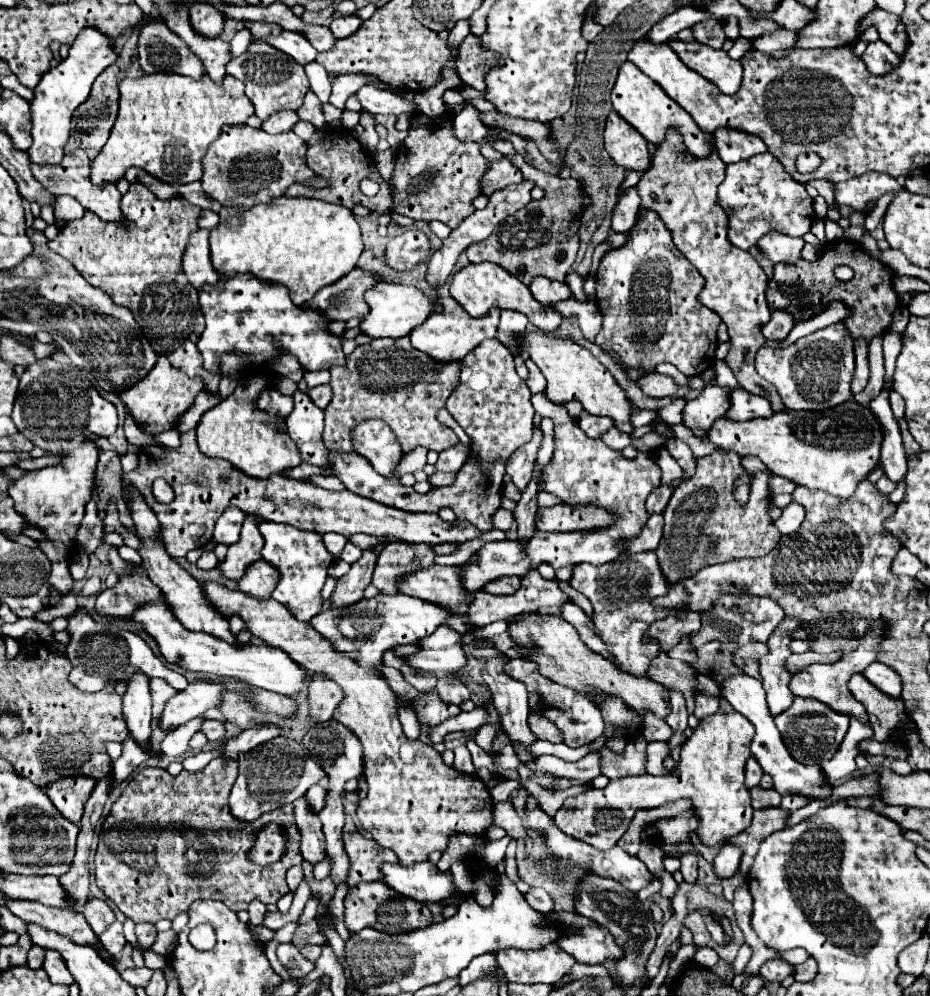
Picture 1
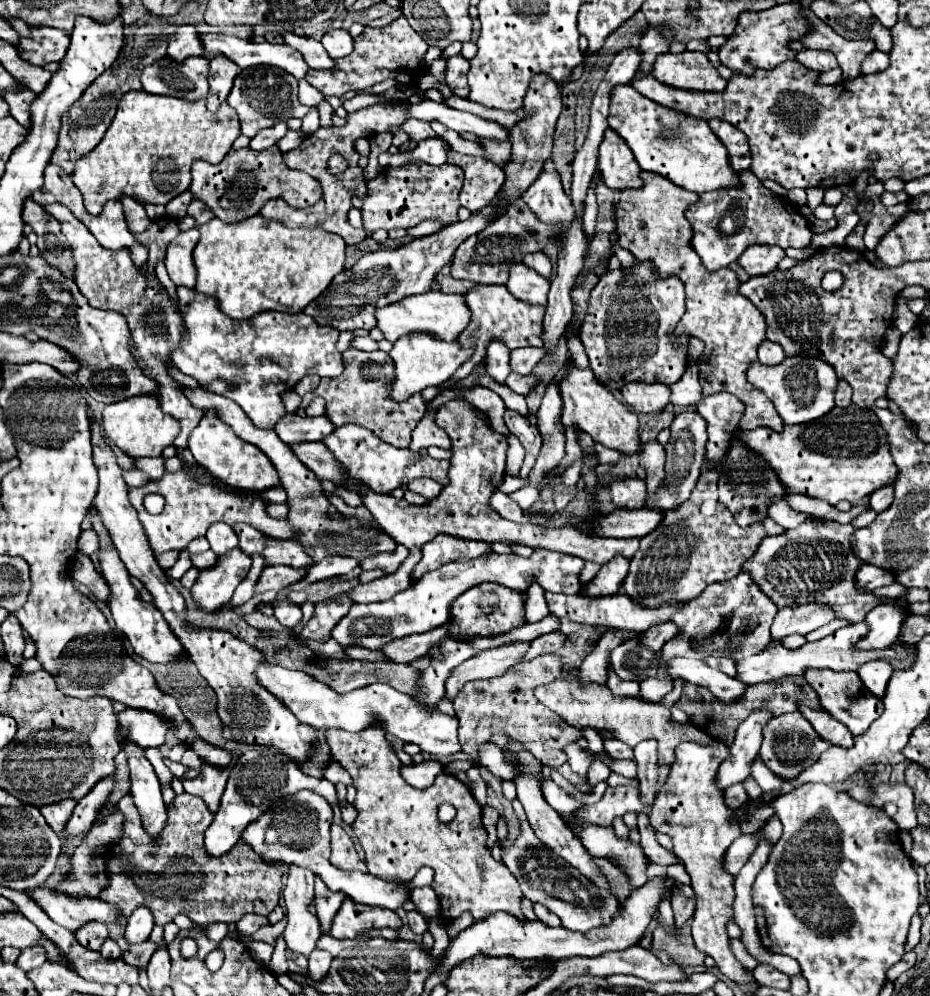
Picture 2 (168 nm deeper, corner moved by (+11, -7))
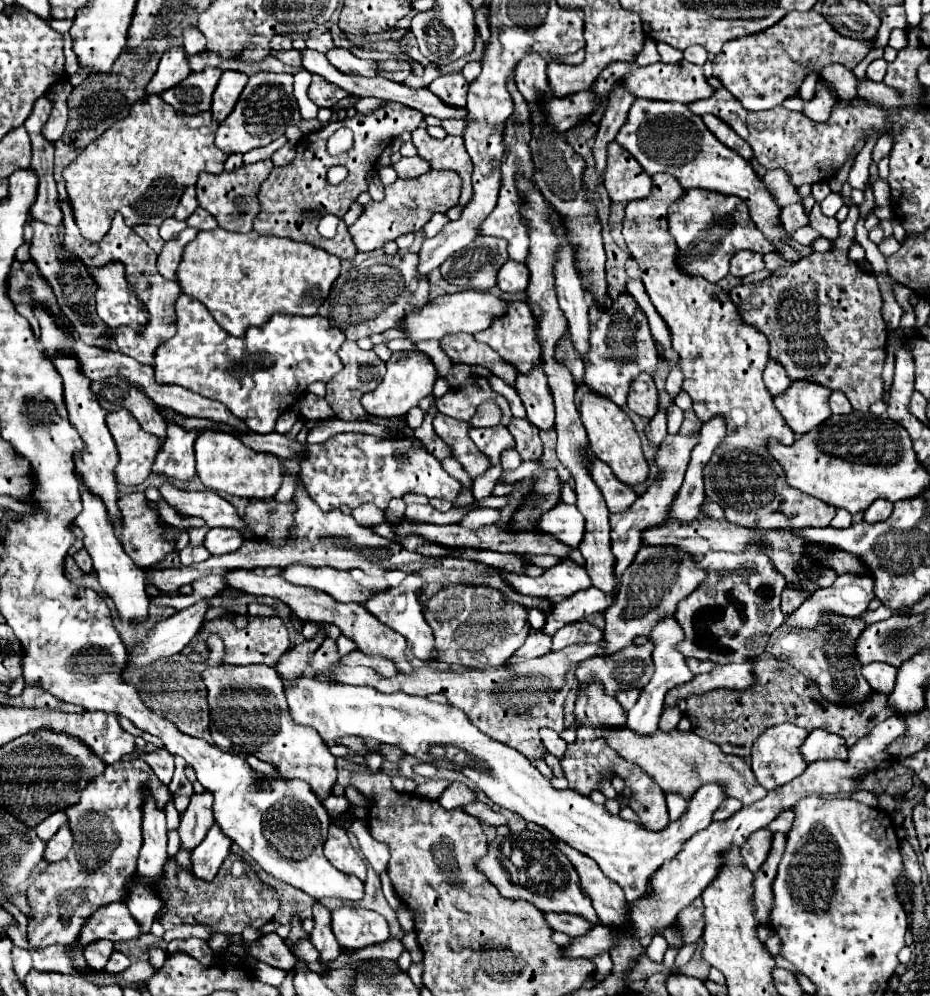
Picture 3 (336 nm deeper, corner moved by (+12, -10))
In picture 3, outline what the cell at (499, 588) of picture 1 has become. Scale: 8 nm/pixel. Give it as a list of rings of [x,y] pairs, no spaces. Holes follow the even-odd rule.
[[[445,587],[441,595],[435,595],[429,599],[429,607],[425,607],[425,621],[431,625],[435,635],[435,647],[439,653],[439,659],[447,665],[461,663],[469,669],[491,669],[501,667],[513,651],[517,651],[525,637],[529,635],[529,621],[527,621],[527,609],[515,601],[509,601],[499,589],[493,587]]]

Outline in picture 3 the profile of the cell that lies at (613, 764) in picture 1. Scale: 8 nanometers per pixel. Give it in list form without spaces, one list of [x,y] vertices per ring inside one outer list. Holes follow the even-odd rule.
[[[541,729],[541,739],[543,739],[543,743],[545,743],[545,747],[547,747],[547,751],[549,751],[551,755],[555,755],[557,759],[561,759],[561,757],[565,755],[567,743],[565,743],[555,731],[551,731],[551,729]]]

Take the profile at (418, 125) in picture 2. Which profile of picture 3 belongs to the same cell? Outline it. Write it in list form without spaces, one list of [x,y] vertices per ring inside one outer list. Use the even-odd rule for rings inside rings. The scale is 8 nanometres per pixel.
[[[417,127],[411,135],[413,135],[413,145],[417,147],[419,157],[429,159],[433,169],[453,169],[461,175],[463,179],[461,201],[457,207],[449,211],[451,221],[459,219],[463,213],[463,205],[467,205],[467,201],[473,197],[473,183],[471,183],[473,161],[469,159],[469,153],[465,151],[463,139],[455,135],[447,135],[445,139],[435,139],[423,127]]]

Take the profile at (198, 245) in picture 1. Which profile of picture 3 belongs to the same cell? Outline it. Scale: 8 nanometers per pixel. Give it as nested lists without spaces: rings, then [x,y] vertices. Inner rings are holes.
[[[187,227],[185,231],[181,231],[177,237],[173,237],[171,241],[165,243],[161,255],[157,257],[157,271],[165,277],[165,279],[171,279],[171,281],[177,281],[177,267],[181,263],[181,255],[183,255],[183,249],[189,241],[193,241],[197,235],[197,229],[191,229]]]

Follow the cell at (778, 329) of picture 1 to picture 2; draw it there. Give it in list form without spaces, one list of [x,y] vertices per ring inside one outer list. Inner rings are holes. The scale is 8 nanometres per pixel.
[[[764,340],[758,348],[758,360],[764,362],[766,366],[774,366],[774,364],[780,364],[784,360],[784,350],[778,346],[778,344],[772,344],[770,340]]]

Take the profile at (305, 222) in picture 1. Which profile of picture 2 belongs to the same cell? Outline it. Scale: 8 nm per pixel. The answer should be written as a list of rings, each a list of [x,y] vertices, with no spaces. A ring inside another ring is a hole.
[[[254,216],[238,224],[224,224],[222,220],[214,218],[200,226],[200,234],[202,236],[194,248],[194,264],[198,270],[194,290],[216,298],[220,312],[232,320],[248,320],[266,310],[298,314],[328,288],[338,272],[344,270],[344,240],[338,234],[330,234],[322,228],[286,228],[280,222]]]

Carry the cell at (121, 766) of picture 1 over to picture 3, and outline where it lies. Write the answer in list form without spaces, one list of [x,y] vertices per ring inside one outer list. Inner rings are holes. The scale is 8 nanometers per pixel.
[[[63,825],[55,835],[53,839],[47,841],[47,851],[45,851],[45,859],[47,861],[61,861],[65,859],[65,855],[71,851],[73,847],[73,835],[71,835],[71,829],[69,825]]]

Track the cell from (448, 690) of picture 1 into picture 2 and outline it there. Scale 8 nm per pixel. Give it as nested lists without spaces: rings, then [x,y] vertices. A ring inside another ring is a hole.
[[[518,642],[518,644],[508,644],[506,648],[492,648],[486,652],[480,652],[478,656],[468,658],[460,666],[456,666],[446,682],[446,698],[454,700],[458,690],[466,682],[474,680],[486,680],[494,676],[502,676],[510,666],[520,662],[526,654],[530,644]]]

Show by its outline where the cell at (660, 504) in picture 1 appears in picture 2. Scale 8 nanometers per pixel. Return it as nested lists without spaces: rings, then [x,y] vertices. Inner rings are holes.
[[[650,440],[644,444],[640,452],[640,466],[646,470],[646,486],[648,492],[654,494],[664,484],[664,460],[666,452],[658,440]]]

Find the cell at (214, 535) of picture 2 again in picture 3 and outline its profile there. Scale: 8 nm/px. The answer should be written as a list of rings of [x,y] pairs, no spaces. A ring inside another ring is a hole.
[[[215,527],[215,529],[209,529],[207,533],[207,539],[205,539],[205,547],[211,555],[223,555],[223,553],[229,553],[229,551],[235,551],[237,547],[241,547],[241,535],[239,531],[233,531],[233,529],[221,529],[221,527]]]

